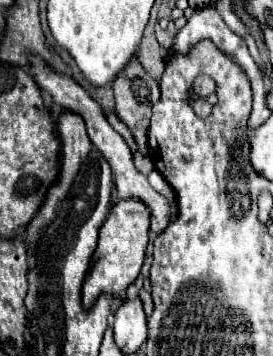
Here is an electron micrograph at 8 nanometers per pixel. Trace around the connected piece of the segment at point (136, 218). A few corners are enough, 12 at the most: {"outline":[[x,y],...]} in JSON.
{"outline":[[118,200],[100,228],[84,280],[90,308],[136,280],[150,208]]}

